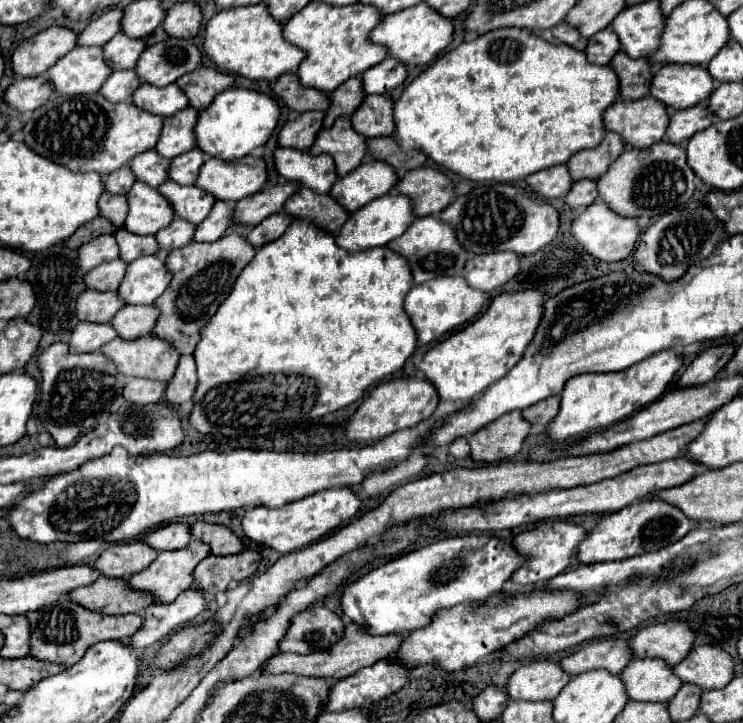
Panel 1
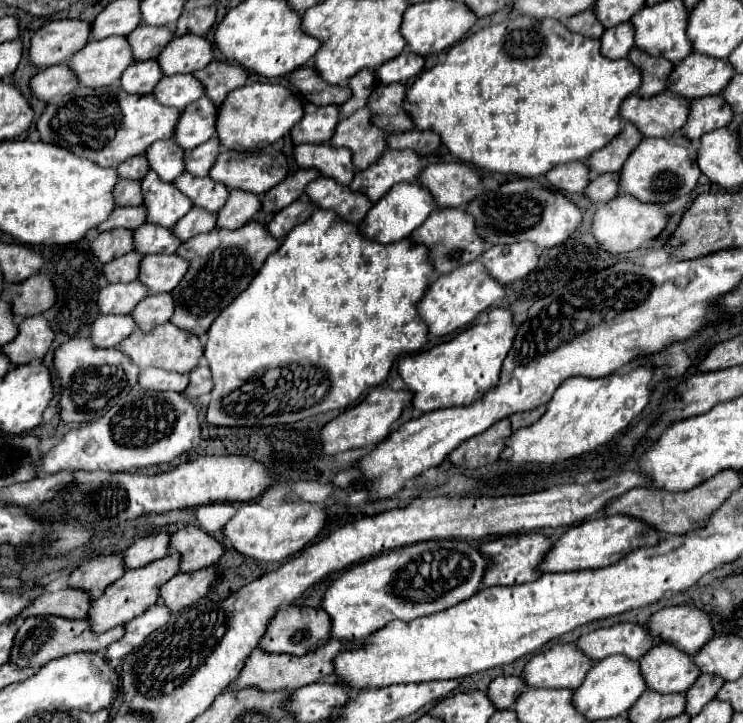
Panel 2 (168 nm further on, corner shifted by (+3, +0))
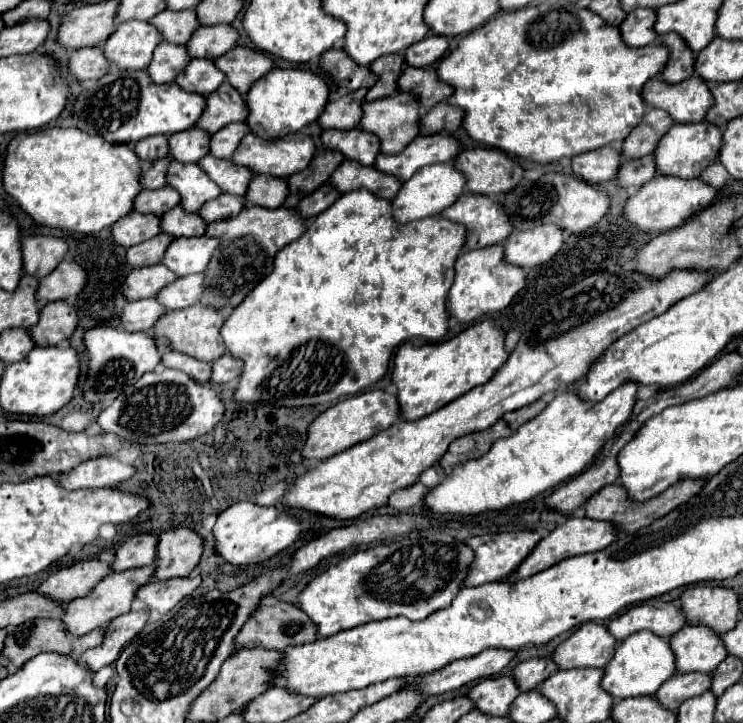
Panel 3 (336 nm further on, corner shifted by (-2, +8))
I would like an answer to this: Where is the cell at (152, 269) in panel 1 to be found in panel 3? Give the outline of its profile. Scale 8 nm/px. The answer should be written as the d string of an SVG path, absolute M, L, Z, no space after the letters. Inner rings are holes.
M179 237L171 241L161 263L169 267L177 277L203 273L215 247L217 241L209 237Z

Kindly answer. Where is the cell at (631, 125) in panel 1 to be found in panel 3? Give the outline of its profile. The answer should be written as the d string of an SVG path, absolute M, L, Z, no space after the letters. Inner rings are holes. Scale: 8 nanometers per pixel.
M697 75L677 85L653 77L643 87L643 101L649 107L667 111L675 123L701 123L713 105L707 83Z

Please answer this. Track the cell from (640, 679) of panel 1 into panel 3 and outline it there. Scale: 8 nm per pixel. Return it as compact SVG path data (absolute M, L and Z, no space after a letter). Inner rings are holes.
M685 625L679 633L675 633L669 639L669 645L671 645L671 651L675 653L677 673L695 673L695 671L711 673L727 657L727 651L725 651L719 635L703 625Z

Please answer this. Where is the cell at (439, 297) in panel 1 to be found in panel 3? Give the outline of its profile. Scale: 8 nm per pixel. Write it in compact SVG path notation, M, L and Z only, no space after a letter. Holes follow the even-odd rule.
M491 245L485 249L475 249L461 253L455 263L455 279L447 295L447 313L459 323L471 323L487 313L505 309L517 291L525 285L525 273L517 265L509 265L503 259L503 247Z

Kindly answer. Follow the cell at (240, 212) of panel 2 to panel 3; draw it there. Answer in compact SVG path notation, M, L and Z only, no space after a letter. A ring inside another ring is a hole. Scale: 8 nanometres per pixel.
M255 175L247 187L245 199L249 205L259 205L267 209L279 207L285 197L289 195L287 189L287 179L277 179L277 177L267 177L267 175Z

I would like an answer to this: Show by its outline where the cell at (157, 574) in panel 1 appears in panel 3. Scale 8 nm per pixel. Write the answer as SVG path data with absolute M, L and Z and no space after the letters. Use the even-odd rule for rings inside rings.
M155 563L153 565L147 565L147 567L139 567L139 569L113 571L87 597L73 599L69 605L65 605L63 623L67 625L69 633L73 633L73 635L79 637L79 635L85 635L85 633L89 633L93 629L105 627L109 621L113 621L115 617L119 617L123 613L129 613L133 601L137 599L135 593L139 591L139 587L145 585L147 581L151 581L151 569L155 569Z

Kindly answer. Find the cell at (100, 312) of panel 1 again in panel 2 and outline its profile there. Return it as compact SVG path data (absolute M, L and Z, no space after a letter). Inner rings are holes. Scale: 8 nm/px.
M140 281L110 283L98 295L98 305L100 305L102 313L106 313L106 315L108 313L128 315L146 295L148 295L148 289Z

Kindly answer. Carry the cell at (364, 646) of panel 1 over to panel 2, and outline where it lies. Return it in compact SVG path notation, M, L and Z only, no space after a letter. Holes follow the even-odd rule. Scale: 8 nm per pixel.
M330 639L326 645L322 645L318 651L308 653L306 657L294 657L294 655L270 655L270 653L262 653L260 649L254 649L254 653L250 653L250 657L246 659L246 665L242 667L242 673L234 679L234 683L230 685L230 689L238 691L238 689L246 689L246 687L256 687L260 691L280 691L280 689L298 689L322 679L328 679L330 673L334 673L334 665L332 659L338 655L338 651L346 649L346 643L342 641L334 641Z

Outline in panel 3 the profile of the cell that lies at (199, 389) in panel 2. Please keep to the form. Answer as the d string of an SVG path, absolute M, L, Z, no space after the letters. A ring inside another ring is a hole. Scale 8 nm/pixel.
M225 353L223 357L219 357L215 363L213 363L213 369L211 369L211 383L227 383L227 381L233 381L239 377L241 373L241 367L243 363L233 359L229 353Z

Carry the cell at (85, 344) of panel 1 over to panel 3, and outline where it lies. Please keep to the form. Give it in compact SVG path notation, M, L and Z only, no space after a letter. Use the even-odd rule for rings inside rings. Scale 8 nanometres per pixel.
M155 299L131 301L123 307L119 323L121 323L123 329L127 329L131 333L149 331L163 313L165 313L165 309Z

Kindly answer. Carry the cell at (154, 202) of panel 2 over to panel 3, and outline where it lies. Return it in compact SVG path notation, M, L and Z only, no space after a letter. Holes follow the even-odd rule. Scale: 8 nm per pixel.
M171 161L167 169L167 185L179 191L183 211L199 211L201 205L209 199L221 195L221 189L195 165L185 165L179 161Z

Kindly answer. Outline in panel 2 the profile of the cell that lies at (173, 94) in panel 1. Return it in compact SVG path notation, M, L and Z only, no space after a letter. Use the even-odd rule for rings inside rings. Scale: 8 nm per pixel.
M172 75L172 77L162 77L162 81L154 89L156 101L162 105L172 105L178 109L184 109L186 105L194 103L204 95L202 83L194 79L194 75Z

